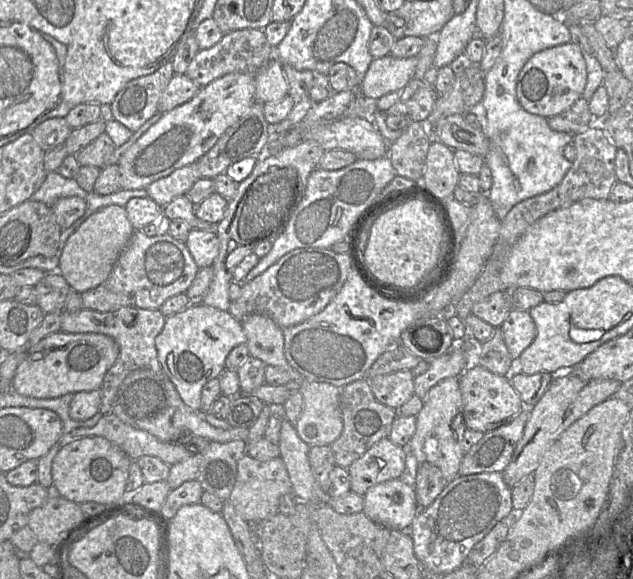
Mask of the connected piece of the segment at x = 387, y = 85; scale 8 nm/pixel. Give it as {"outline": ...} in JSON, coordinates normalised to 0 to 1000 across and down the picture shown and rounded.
{"outline":[[[618,93],[591,100],[569,145],[570,161],[589,171],[633,157],[656,133],[659,97],[626,100]]]}

